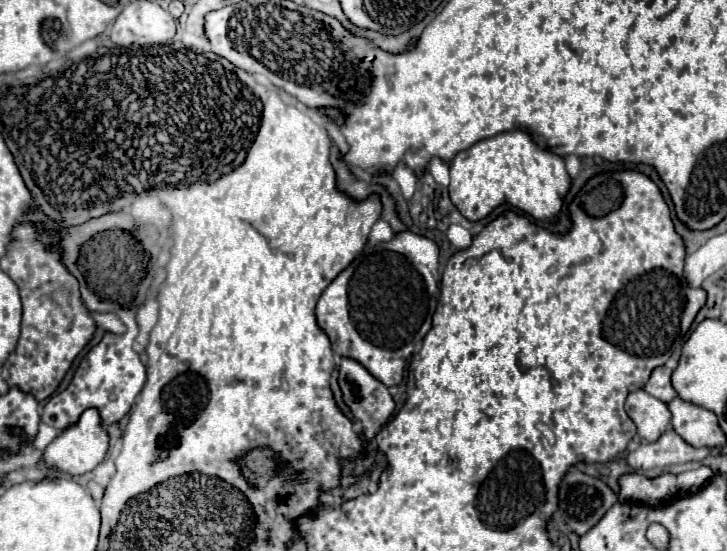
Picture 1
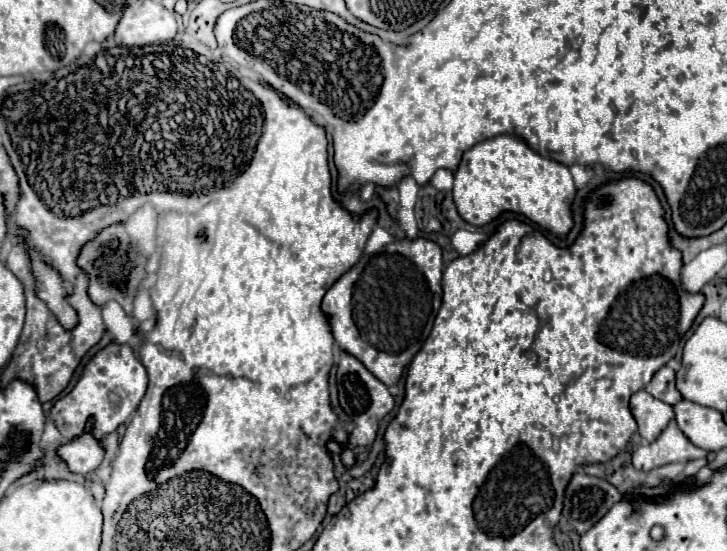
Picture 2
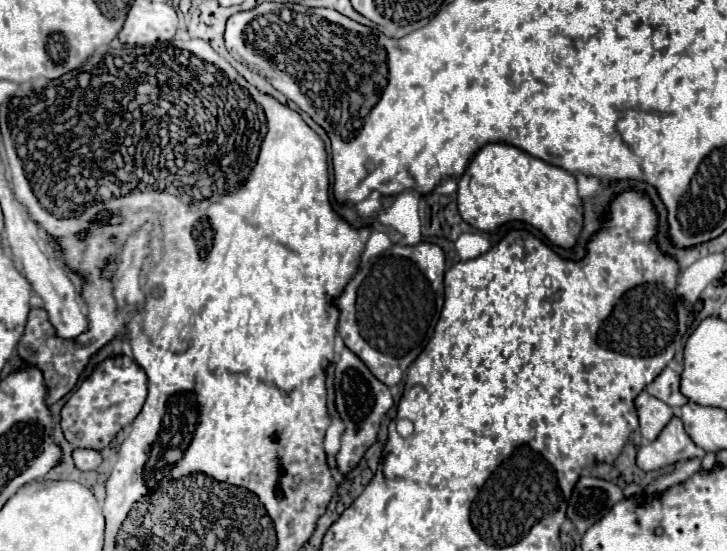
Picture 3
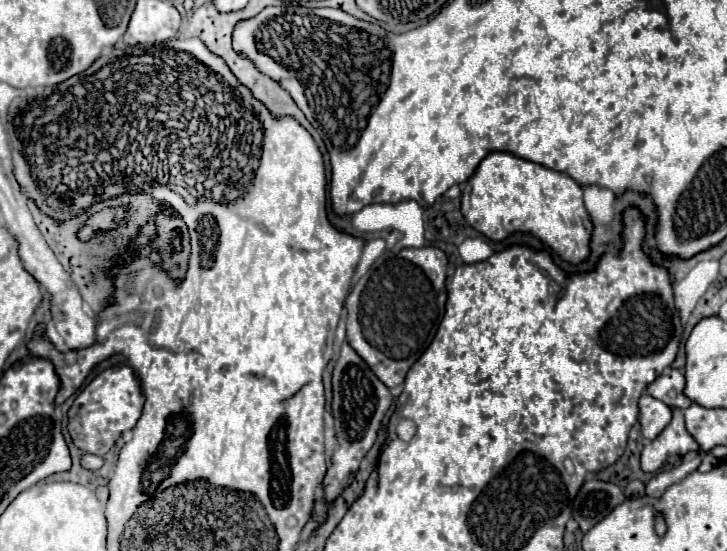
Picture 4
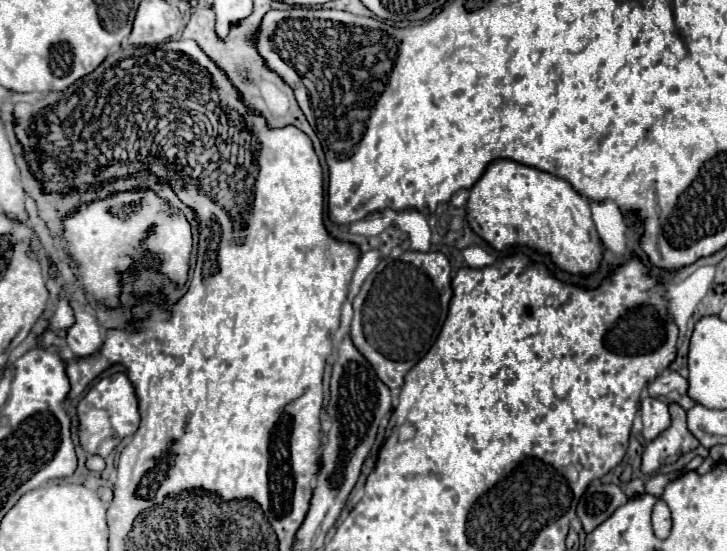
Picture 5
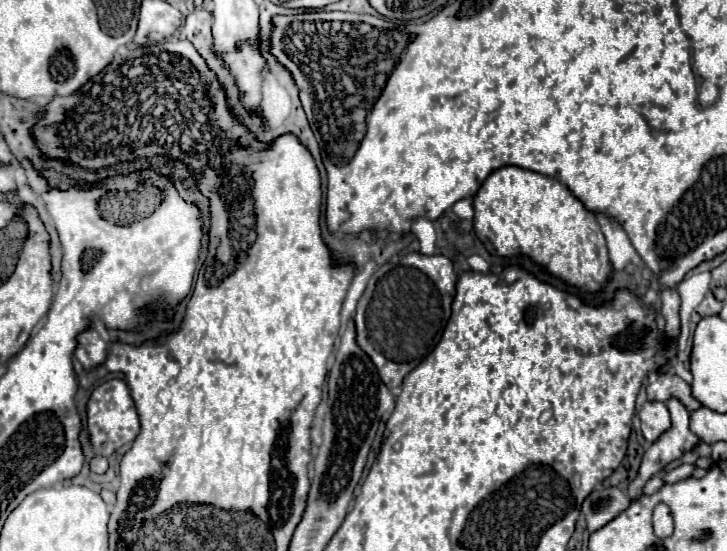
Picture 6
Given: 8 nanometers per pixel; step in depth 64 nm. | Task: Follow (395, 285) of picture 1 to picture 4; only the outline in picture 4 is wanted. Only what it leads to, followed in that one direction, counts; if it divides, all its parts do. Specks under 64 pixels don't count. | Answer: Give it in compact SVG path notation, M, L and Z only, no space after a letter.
M434 246L402 248L398 254L386 252L344 300L348 310L346 340L388 388L404 382L406 372L438 330L446 304L446 266L446 254Z

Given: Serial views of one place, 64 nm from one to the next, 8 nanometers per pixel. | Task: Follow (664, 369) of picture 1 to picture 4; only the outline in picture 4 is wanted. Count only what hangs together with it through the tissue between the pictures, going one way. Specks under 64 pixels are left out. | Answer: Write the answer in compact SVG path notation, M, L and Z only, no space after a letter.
M666 368L652 384L648 384L648 394L662 400L664 404L668 404L670 408L688 408L692 402L684 396L684 376L674 370L674 368Z

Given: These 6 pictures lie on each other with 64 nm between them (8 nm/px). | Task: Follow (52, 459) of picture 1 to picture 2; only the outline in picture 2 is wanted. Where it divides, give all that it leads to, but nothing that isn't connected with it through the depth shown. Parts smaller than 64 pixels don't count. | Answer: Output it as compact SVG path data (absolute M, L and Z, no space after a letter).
M88 418L84 434L58 446L58 450L56 450L58 458L62 458L66 462L70 472L88 474L88 472L96 470L104 458L102 442L90 434L92 426L94 426L94 418Z

